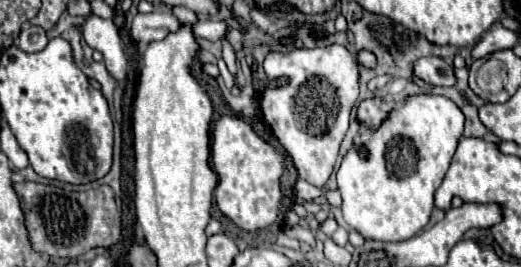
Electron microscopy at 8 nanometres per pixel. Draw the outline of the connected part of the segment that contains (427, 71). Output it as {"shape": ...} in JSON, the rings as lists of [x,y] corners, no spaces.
{"shape":[[[421,58],[413,70],[415,76],[429,86],[455,86],[453,66],[443,58]]]}

